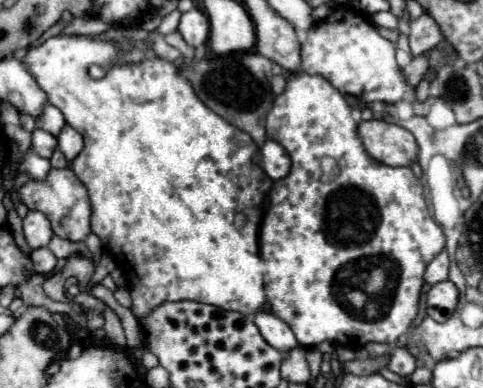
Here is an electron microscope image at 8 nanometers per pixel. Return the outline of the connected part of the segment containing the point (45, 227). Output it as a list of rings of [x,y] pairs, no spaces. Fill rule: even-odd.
[[[28,211],[24,219],[24,235],[30,249],[40,249],[50,243],[54,233],[50,229],[50,221],[40,211]]]

